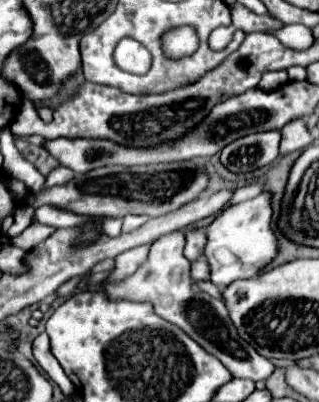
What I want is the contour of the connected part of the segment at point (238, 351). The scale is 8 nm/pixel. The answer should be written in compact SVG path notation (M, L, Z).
M181 230L165 234L151 244L147 262L129 278L117 284L107 284L103 290L111 298L125 298L135 302L153 302L155 312L167 322L179 326L189 338L193 338L205 352L215 356L233 376L249 378L253 382L265 380L273 372L273 364L267 358L261 358L253 346L239 338L233 322L227 316L225 304L209 294L195 294L193 280L189 276L189 260L183 256L185 236Z

